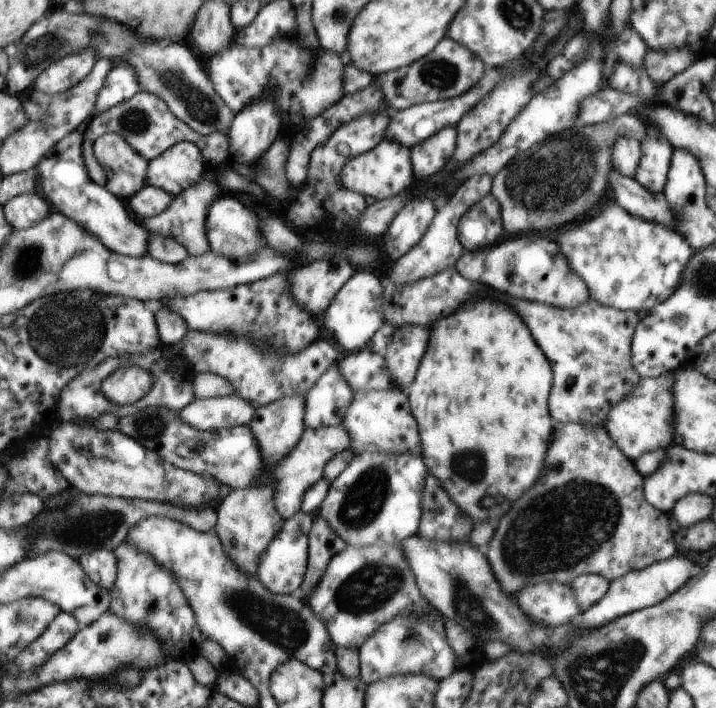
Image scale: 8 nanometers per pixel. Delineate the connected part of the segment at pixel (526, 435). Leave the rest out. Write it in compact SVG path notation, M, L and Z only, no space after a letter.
M488 296L472 298L430 328L426 354L406 391L419 428L428 473L442 482L460 510L474 520L504 514L536 482L544 468L544 456L554 431L548 412L553 370L530 332L508 304Z

